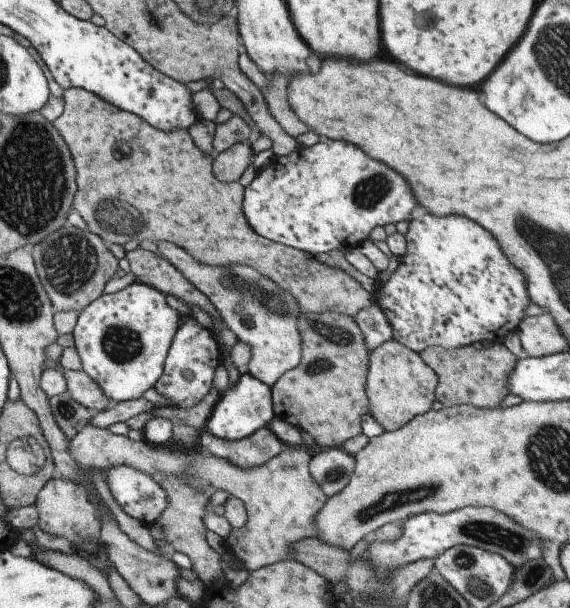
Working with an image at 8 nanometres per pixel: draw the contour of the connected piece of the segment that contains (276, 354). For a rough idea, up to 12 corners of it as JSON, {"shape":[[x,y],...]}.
{"shape":[[176,243],[158,254],[249,345],[273,387],[301,365],[301,306],[250,265],[206,265]]}

